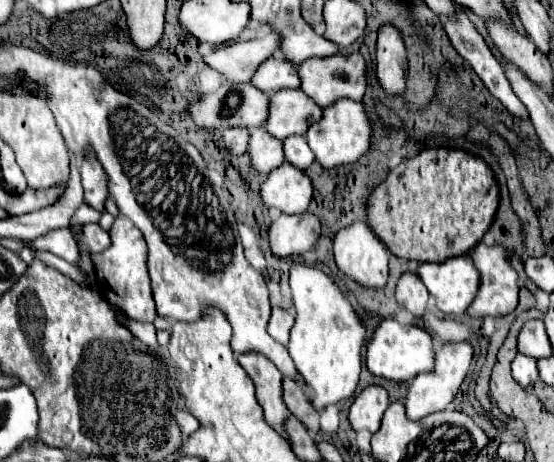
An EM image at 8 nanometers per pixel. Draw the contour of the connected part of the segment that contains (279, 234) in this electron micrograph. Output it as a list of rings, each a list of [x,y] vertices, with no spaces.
[[[313,213],[279,215],[269,227],[269,247],[273,257],[287,259],[307,253],[319,239],[321,223]]]

